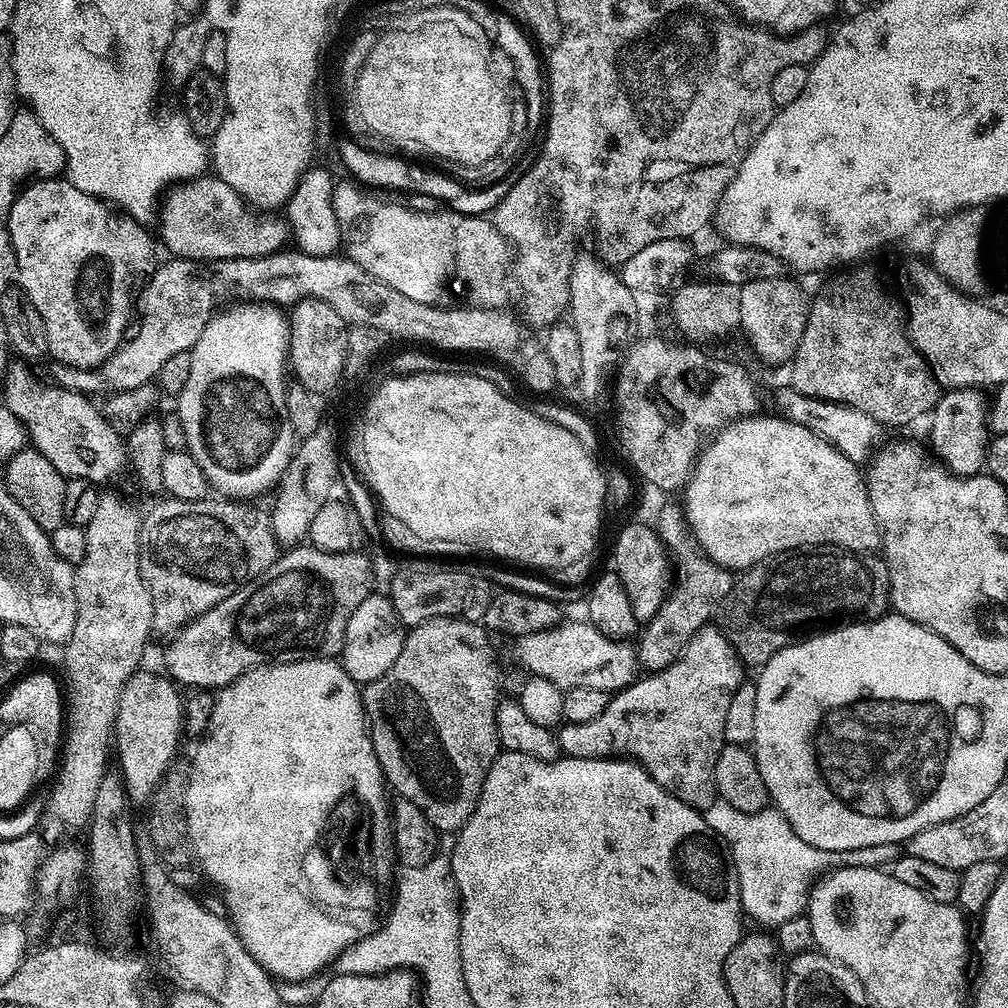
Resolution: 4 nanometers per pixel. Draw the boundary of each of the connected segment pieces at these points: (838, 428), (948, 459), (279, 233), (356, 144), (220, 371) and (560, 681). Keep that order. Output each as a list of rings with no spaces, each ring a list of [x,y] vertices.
[[[790,386],[778,389],[773,394],[772,400],[776,403],[775,415],[781,416],[783,420],[798,422],[798,426],[806,426],[806,430],[810,430],[821,436],[826,442],[830,442],[839,452],[846,454],[846,458],[850,458],[850,462],[854,462],[858,466],[863,465],[863,460],[865,459],[865,463],[877,447],[876,439],[882,432],[882,425],[862,410],[845,404],[835,404],[829,400],[810,398],[810,394],[802,394]]]
[[[954,388],[945,391],[930,413],[932,444],[930,448],[945,468],[955,476],[978,476],[985,471],[990,445],[989,401],[978,388]]]
[[[201,174],[191,182],[180,182],[175,186],[169,187],[167,189],[166,195],[163,197],[162,203],[158,208],[158,220],[160,216],[160,236],[159,239],[162,241],[164,239],[164,244],[169,248],[171,255],[177,260],[237,260],[238,258],[254,258],[255,256],[269,256],[275,252],[281,251],[285,247],[284,243],[289,243],[290,240],[290,229],[288,227],[287,219],[281,218],[280,220],[276,217],[276,214],[268,214],[264,221],[259,224],[256,221],[255,216],[248,212],[249,207],[246,205],[246,201],[241,198],[238,193],[232,189],[232,187],[226,182],[222,182],[220,177],[215,174]]]
[[[346,136],[343,141],[337,143],[336,146],[343,164],[353,175],[351,177],[357,183],[370,188],[380,186],[382,188],[392,188],[394,190],[402,190],[404,192],[412,192],[428,198],[434,198],[445,202],[446,205],[458,212],[460,216],[485,215],[493,211],[497,205],[500,204],[502,198],[508,196],[510,190],[514,188],[518,179],[529,169],[533,161],[531,157],[524,158],[517,162],[508,176],[486,187],[484,190],[469,191],[462,187],[461,184],[456,181],[455,177],[447,173],[416,163],[398,154],[391,154],[392,156],[380,154],[374,150],[364,148],[361,144],[361,141]]]
[[[269,302],[236,303],[238,304],[233,308],[225,307],[223,310],[217,311],[213,315],[212,321],[206,326],[206,330],[202,330],[198,342],[191,350],[190,378],[186,382],[186,387],[182,389],[182,394],[175,401],[174,412],[182,422],[184,448],[192,455],[194,462],[202,468],[202,474],[208,479],[209,485],[215,491],[217,488],[220,491],[217,493],[224,498],[256,498],[252,496],[266,491],[268,487],[271,489],[279,481],[294,453],[294,433],[290,426],[288,407],[286,406],[290,384],[289,381],[284,381],[284,372],[286,376],[286,365],[288,364],[288,316],[285,313],[280,313],[283,311],[277,305]]]
[[[564,622],[555,628],[547,628],[545,632],[519,637],[515,644],[516,656],[528,674],[546,678],[546,682],[554,682],[554,686],[562,690],[591,686],[593,690],[615,694],[621,688],[628,687],[638,674],[638,661],[633,647],[629,643],[603,636],[593,624],[587,622]]]

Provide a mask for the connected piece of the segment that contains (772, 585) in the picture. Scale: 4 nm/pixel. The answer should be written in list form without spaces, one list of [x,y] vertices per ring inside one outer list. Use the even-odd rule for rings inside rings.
[[[809,546],[779,552],[752,568],[743,569],[733,579],[730,594],[721,600],[714,620],[745,665],[762,666],[778,650],[811,633],[815,624],[843,626],[849,622],[881,620],[889,615],[891,602],[888,567],[879,555],[847,552],[845,548],[831,546]]]

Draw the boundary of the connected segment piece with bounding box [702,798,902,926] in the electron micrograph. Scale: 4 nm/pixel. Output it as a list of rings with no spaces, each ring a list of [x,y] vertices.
[[[719,798],[713,799],[708,806],[708,809],[703,809],[702,815],[710,830],[714,830],[714,834],[726,845],[727,855],[738,878],[743,915],[753,916],[760,924],[779,926],[782,922],[790,922],[790,918],[805,915],[812,886],[825,873],[837,872],[843,868],[884,870],[902,854],[901,845],[890,842],[882,842],[882,846],[862,846],[858,850],[818,850],[818,846],[810,846],[810,842],[802,842],[802,838],[794,834],[790,822],[786,822],[784,815],[776,811],[775,807],[769,806],[760,812],[743,812]]]

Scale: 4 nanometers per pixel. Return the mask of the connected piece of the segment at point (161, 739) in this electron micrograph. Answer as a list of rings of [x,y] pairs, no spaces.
[[[137,670],[124,684],[124,689],[116,711],[116,726],[114,729],[114,756],[120,759],[118,772],[122,777],[129,801],[147,801],[158,782],[164,776],[164,771],[177,759],[176,743],[182,740],[182,696],[177,685],[167,675],[159,676],[156,672]]]

